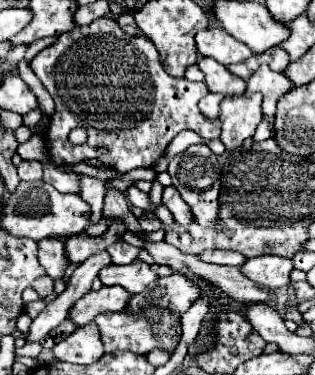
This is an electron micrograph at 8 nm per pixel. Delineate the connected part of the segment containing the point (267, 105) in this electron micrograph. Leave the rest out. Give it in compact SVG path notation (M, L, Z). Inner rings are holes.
M259 66L259 70L247 82L247 94L261 92L263 94L263 114L273 120L277 100L293 88L291 80L285 74L273 72L269 66Z

